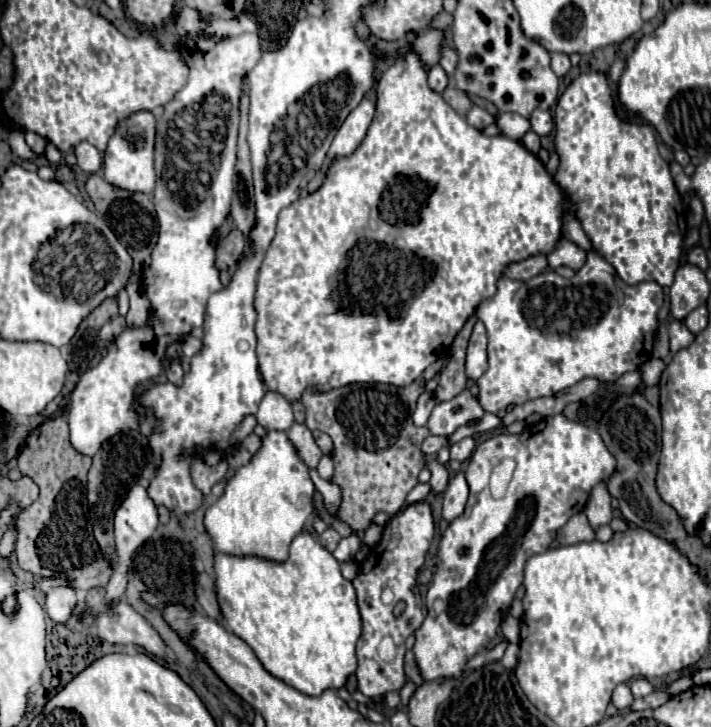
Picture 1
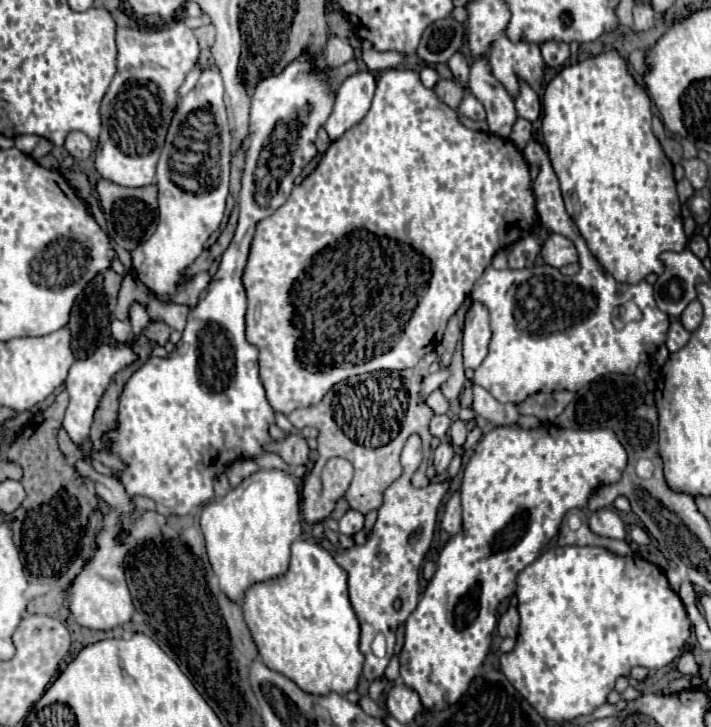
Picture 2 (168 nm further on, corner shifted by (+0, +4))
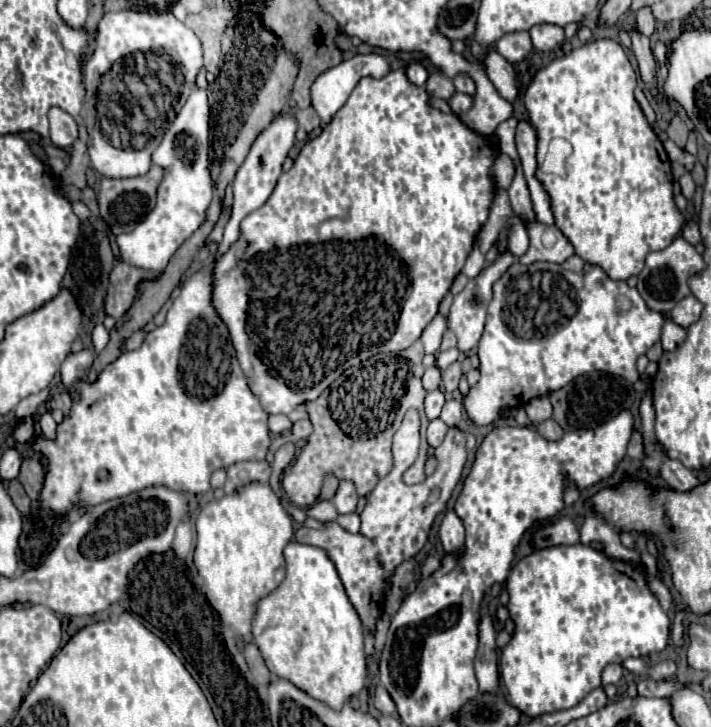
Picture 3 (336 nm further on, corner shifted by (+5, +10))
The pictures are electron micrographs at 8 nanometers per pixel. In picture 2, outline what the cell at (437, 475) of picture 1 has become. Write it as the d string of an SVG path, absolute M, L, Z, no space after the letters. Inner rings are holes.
M446 442L440 444L436 448L436 452L434 452L434 468L436 468L436 472L442 474L448 468L452 458L454 458L454 448L450 444L446 444Z

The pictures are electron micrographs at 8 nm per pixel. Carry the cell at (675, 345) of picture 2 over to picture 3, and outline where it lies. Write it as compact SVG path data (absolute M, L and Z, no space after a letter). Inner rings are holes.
M671 318L665 320L663 326L663 334L661 334L661 342L663 342L663 350L675 350L683 340L685 340L687 332L685 328L681 328L679 324L675 324Z

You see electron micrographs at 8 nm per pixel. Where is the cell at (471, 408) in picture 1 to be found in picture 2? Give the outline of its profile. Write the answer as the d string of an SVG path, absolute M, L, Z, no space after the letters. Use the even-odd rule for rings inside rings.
M436 390L426 404L434 410L434 414L448 414L448 400L442 396L440 390Z

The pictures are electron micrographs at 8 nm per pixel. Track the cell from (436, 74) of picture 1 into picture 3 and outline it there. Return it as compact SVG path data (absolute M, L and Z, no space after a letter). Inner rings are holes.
M419 62L409 64L407 70L405 70L405 74L407 74L407 80L409 80L411 84L415 84L415 86L425 86L425 82L427 82L427 70L425 70L425 66L419 64Z

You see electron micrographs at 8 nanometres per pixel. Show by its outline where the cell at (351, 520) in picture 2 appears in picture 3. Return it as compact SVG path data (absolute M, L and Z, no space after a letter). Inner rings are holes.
M341 480L339 482L339 488L333 496L333 504L335 508L339 510L339 514L349 514L349 512L355 512L355 506L357 506L357 492L355 492L355 486L351 480Z

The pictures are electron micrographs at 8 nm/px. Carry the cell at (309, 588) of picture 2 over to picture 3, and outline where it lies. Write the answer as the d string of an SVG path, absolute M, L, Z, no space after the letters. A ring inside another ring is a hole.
M289 542L283 550L287 576L281 586L257 604L253 618L255 644L271 674L285 678L311 698L341 710L367 680L363 624L345 594L329 556L317 546Z

